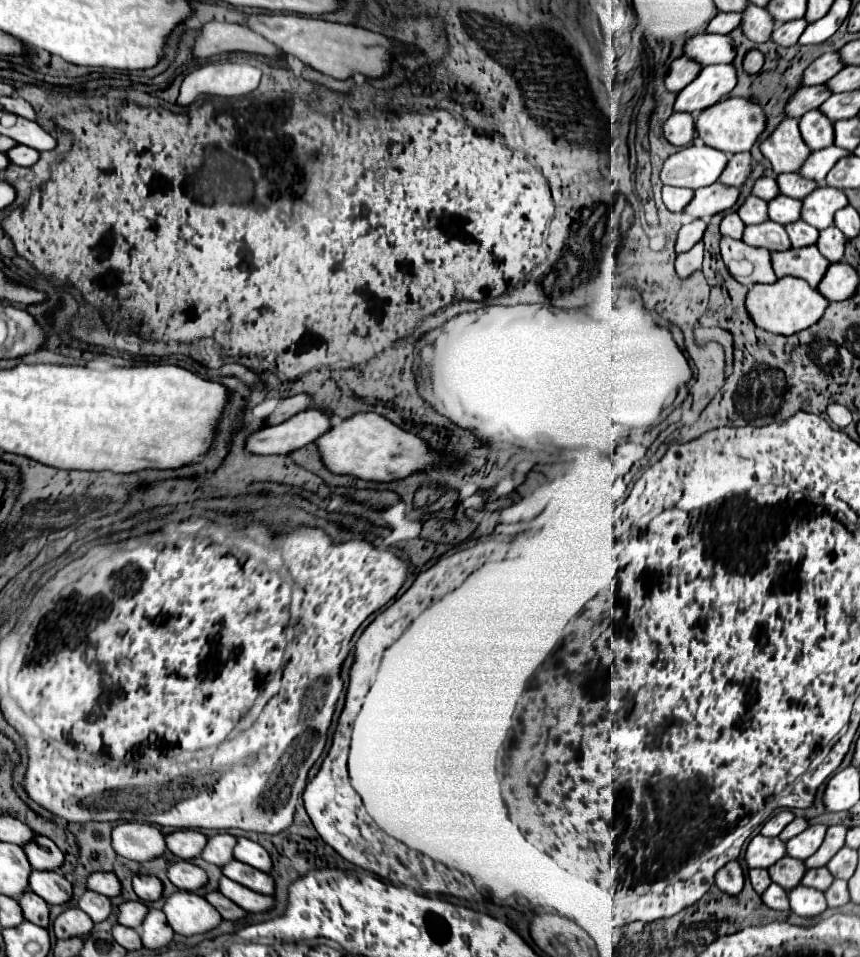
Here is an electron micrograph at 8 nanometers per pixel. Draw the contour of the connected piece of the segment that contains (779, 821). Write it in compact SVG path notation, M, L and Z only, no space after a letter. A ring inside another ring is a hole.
M781 810L779 814L775 814L769 822L765 822L765 826L761 828L761 834L763 836L769 836L769 838L775 838L779 836L779 832L795 818L795 814L791 810Z

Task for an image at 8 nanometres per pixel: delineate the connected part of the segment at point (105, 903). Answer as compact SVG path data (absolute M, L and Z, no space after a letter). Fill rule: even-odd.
M87 890L87 892L79 898L77 906L79 906L81 910L85 910L85 914L89 914L89 918L91 918L93 922L105 920L105 918L109 916L109 912L111 912L111 902L109 902L109 898L103 896L103 894L91 892L91 890Z

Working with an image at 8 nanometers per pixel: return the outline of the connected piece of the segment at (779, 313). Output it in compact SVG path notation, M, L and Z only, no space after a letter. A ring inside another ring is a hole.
M783 276L773 284L753 284L753 288L747 292L745 308L751 320L757 324L757 328L769 330L773 334L789 336L815 324L821 318L823 310L827 308L827 300L815 288L811 288L805 280Z

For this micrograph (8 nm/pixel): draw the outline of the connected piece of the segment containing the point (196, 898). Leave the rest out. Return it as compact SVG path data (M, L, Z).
M177 890L165 900L163 912L169 926L183 936L203 934L221 922L221 914L199 894Z

